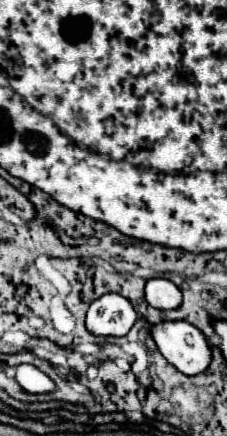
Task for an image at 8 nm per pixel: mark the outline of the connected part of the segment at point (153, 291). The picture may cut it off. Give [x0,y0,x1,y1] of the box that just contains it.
[144,279,182,309]

